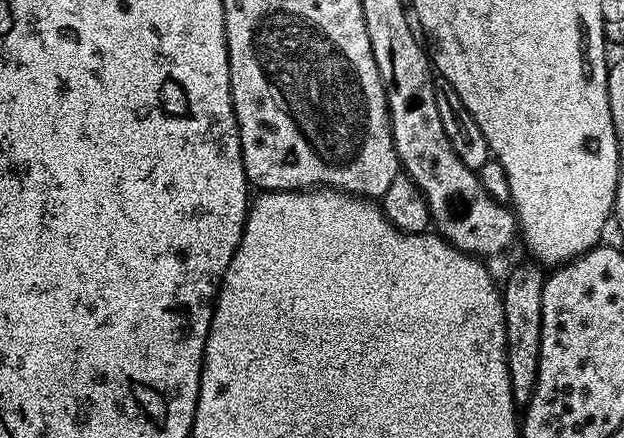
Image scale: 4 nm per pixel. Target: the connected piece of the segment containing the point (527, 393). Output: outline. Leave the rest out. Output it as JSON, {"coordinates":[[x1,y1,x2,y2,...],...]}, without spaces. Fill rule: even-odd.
{"coordinates":[[527,260,521,266,516,266,508,274,508,279,505,280,504,286,502,282,502,297,504,300,504,327,506,328,506,368,510,372,510,388,512,389,512,395,517,404,527,404,532,399,532,393,534,392,534,384,538,380,538,356,540,355,540,349,542,348,542,288,544,287,544,280,546,277,545,271,542,269,539,262,535,260]]}

